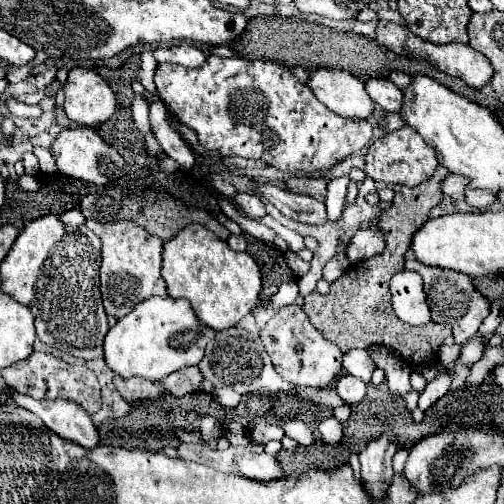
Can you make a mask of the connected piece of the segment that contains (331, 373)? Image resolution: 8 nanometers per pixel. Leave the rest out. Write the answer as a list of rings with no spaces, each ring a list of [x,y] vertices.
[[[288,304],[278,310],[278,314],[268,320],[264,330],[260,332],[262,344],[276,368],[276,372],[290,384],[296,386],[312,386],[324,388],[328,386],[342,368],[342,352],[340,348],[326,340],[308,320],[304,310],[298,304]]]

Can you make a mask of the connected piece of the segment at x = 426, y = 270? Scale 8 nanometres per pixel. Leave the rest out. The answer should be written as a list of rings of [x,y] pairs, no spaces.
[[[408,258],[404,268],[406,270],[416,270],[424,278],[424,292],[428,296],[432,322],[450,324],[456,344],[464,344],[466,340],[470,340],[478,332],[480,324],[490,314],[490,304],[488,304],[486,298],[482,298],[482,294],[474,288],[472,280],[466,274],[452,272],[452,270],[442,270],[442,268],[440,270],[430,268],[430,266],[424,266],[424,264],[420,264],[420,262],[412,260],[412,258]]]

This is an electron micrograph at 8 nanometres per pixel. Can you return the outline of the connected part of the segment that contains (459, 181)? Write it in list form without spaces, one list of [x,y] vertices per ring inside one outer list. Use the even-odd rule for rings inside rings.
[[[446,176],[446,180],[442,182],[442,192],[444,196],[452,198],[452,200],[464,200],[464,190],[466,190],[466,178],[462,176]]]

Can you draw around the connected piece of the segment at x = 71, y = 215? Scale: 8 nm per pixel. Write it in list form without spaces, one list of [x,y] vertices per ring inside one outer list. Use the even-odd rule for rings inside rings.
[[[72,208],[72,210],[64,212],[64,214],[60,216],[60,220],[62,220],[64,224],[72,224],[72,226],[82,226],[82,224],[84,224],[84,216],[82,216],[80,208]]]

